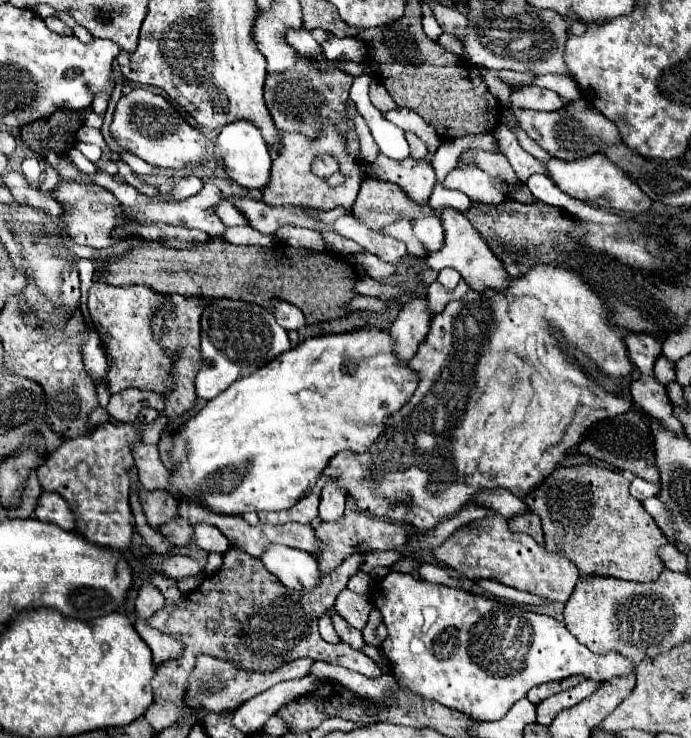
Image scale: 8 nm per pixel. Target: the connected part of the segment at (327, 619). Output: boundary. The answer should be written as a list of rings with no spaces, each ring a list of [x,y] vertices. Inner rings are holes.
[[[334,606],[328,609],[328,611],[326,611],[326,613],[320,617],[318,626],[320,635],[325,641],[332,644],[337,644],[340,642],[340,638],[337,635],[331,620],[331,615],[334,611]]]

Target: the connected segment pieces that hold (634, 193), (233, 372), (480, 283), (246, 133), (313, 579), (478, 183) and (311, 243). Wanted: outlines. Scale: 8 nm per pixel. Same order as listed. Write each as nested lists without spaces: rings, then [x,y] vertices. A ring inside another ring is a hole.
[[[602,153],[590,155],[586,159],[578,159],[578,161],[568,161],[568,163],[564,163],[562,159],[550,159],[550,161],[544,161],[544,167],[550,179],[570,197],[576,197],[582,201],[594,201],[600,207],[608,207],[616,211],[630,211],[630,213],[642,213],[650,209],[652,205],[646,193],[638,189],[638,183],[630,181],[630,177],[626,177],[626,173],[622,173],[622,169],[618,169],[618,165],[614,165]]]
[[[214,299],[214,303],[208,305],[202,313],[200,329],[202,329],[200,353],[202,361],[208,361],[206,365],[200,367],[194,381],[196,397],[200,399],[216,397],[236,379],[254,373],[256,369],[274,361],[278,355],[290,349],[288,333],[276,323],[274,315],[268,309],[246,301]]]
[[[444,207],[440,211],[440,221],[444,227],[444,247],[440,251],[428,255],[428,265],[436,271],[446,269],[446,267],[456,269],[474,291],[484,291],[488,287],[504,289],[508,285],[508,275],[502,269],[502,263],[490,251],[490,247],[486,245],[482,235],[474,229],[474,225],[464,217],[464,213],[458,209],[452,209],[452,207]]]
[[[234,121],[222,127],[216,139],[216,159],[226,167],[226,173],[246,189],[264,189],[270,181],[272,159],[268,153],[268,145],[262,133],[258,133],[258,127],[250,121]]]
[[[266,545],[262,565],[290,589],[310,589],[318,583],[318,563],[310,553],[286,545]]]
[[[458,161],[458,165],[446,175],[446,189],[466,193],[474,203],[500,205],[506,199],[508,181],[482,171],[476,163]]]
[[[284,225],[276,231],[276,237],[292,247],[314,247],[314,249],[324,249],[328,251],[328,247],[322,241],[322,235],[306,229],[306,227],[296,227],[296,225]]]

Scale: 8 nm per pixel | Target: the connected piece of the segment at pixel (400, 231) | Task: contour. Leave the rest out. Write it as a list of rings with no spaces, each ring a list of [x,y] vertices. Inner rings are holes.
[[[404,219],[404,221],[394,221],[394,223],[388,225],[386,229],[380,229],[380,233],[404,241],[408,247],[412,247],[412,249],[408,249],[408,251],[414,253],[414,255],[426,255],[426,249],[422,249],[422,245],[418,245],[418,243],[414,241],[412,221],[406,221],[406,219]],[[416,247],[418,247],[418,249],[416,249]]]

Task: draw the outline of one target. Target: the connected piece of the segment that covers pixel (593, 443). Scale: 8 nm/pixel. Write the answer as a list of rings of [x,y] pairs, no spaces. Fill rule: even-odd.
[[[630,409],[618,417],[610,417],[604,421],[594,423],[582,437],[582,441],[576,447],[578,453],[600,459],[610,463],[616,471],[630,471],[632,475],[646,479],[650,483],[660,481],[660,473],[656,467],[656,449],[650,433],[650,421],[648,415],[640,409]]]

